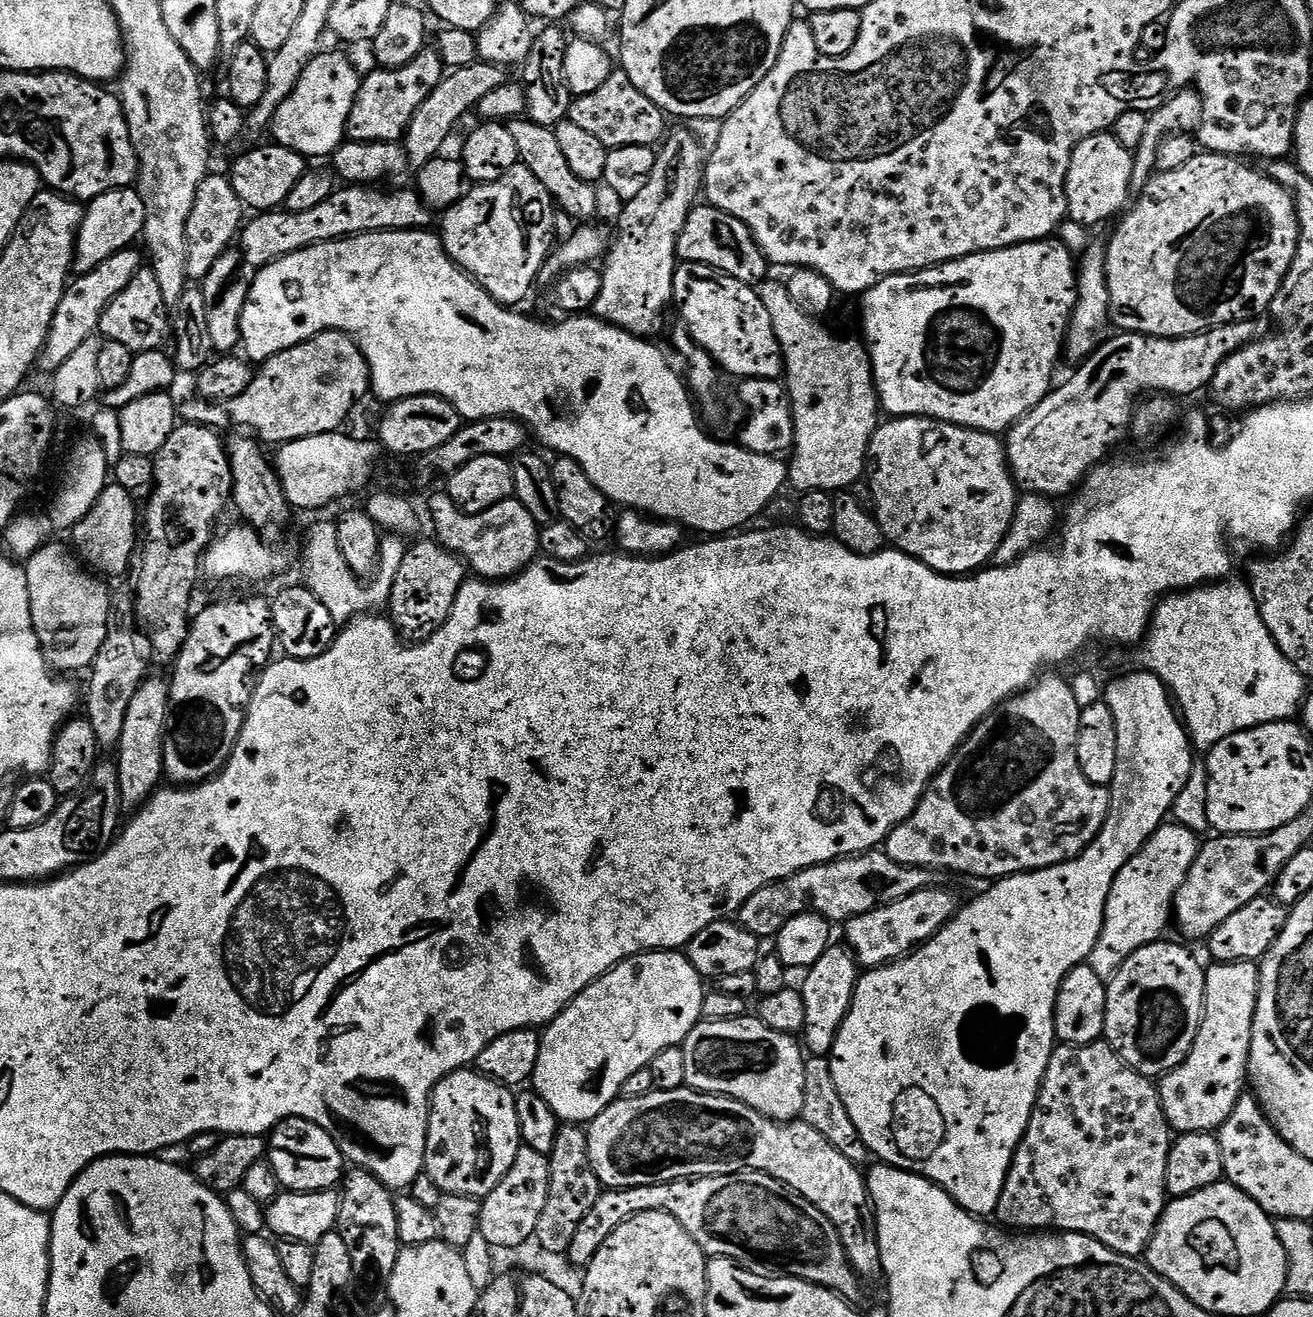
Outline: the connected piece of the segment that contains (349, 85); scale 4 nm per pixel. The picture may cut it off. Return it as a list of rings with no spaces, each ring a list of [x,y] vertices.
[[[321,51],[306,66],[306,70],[302,70],[292,93],[281,102],[278,110],[274,110],[270,125],[271,139],[286,150],[294,150],[306,158],[331,157],[332,153],[337,152],[341,144],[345,143],[350,110],[354,110],[354,98],[358,98],[361,79],[361,73],[356,73],[355,66],[342,53]]]

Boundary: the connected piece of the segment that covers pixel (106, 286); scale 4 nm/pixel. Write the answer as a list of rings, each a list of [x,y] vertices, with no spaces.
[[[124,248],[118,254],[106,258],[106,262],[94,266],[94,270],[77,275],[69,283],[54,314],[54,322],[48,332],[44,349],[40,352],[38,364],[41,369],[45,368],[45,373],[56,372],[58,366],[62,366],[62,362],[66,362],[66,358],[70,358],[70,354],[74,354],[74,350],[78,350],[78,346],[86,342],[86,338],[97,335],[106,306],[110,306],[110,302],[114,302],[114,298],[118,298],[118,294],[122,294],[126,286],[130,286],[130,278],[134,278],[134,274],[141,267],[142,261],[136,250]]]

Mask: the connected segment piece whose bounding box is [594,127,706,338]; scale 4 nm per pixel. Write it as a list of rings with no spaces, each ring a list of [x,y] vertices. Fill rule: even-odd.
[[[687,127],[677,132],[669,131],[662,147],[659,149],[654,170],[650,174],[650,182],[635,198],[630,198],[621,208],[620,217],[614,228],[614,243],[609,247],[607,256],[602,261],[602,290],[596,299],[595,315],[639,338],[652,338],[664,320],[664,311],[673,303],[674,274],[678,257],[678,238],[682,234],[682,226],[686,226],[686,218],[697,207],[704,187],[704,165],[706,149]]]

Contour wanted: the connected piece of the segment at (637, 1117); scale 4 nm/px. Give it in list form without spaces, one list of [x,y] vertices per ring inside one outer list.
[[[685,1086],[665,1092],[653,1090],[642,1098],[617,1098],[587,1125],[586,1131],[592,1169],[605,1189],[658,1186],[672,1184],[675,1180],[698,1180],[701,1176],[764,1172],[806,1198],[806,1202],[818,1206],[818,1210],[822,1210],[822,1214],[834,1222],[857,1277],[865,1281],[881,1279],[884,1267],[876,1229],[876,1210],[868,1195],[865,1173],[850,1158],[843,1157],[830,1142],[826,1142],[826,1138],[818,1134],[814,1127],[805,1124],[803,1119],[777,1123],[734,1098],[713,1096],[711,1092],[695,1092]]]

